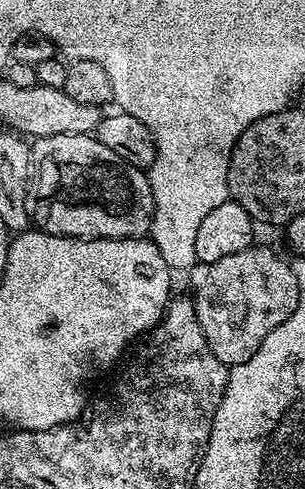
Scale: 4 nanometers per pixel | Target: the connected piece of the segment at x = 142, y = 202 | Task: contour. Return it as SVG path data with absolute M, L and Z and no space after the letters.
M93 134L34 139L30 149L30 166L26 208L31 224L37 230L47 231L50 235L67 235L73 239L141 239L149 236L154 220L154 198L147 172L117 156Z

